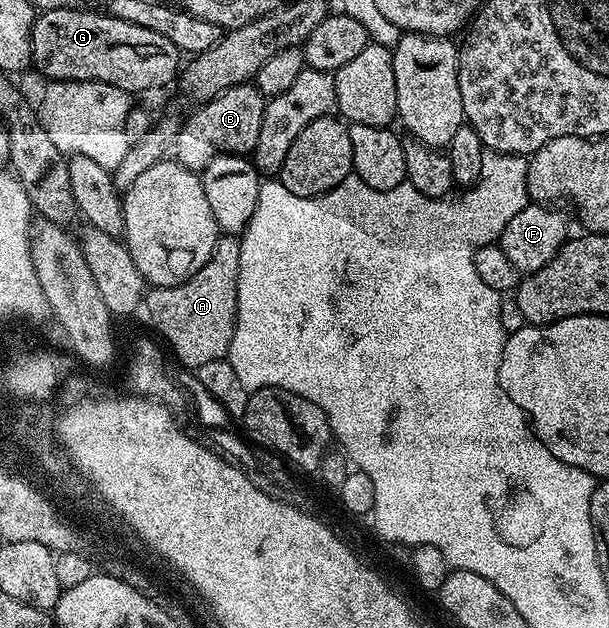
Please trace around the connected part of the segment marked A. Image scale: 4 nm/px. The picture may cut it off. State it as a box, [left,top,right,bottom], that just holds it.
[145,235,241,371]

